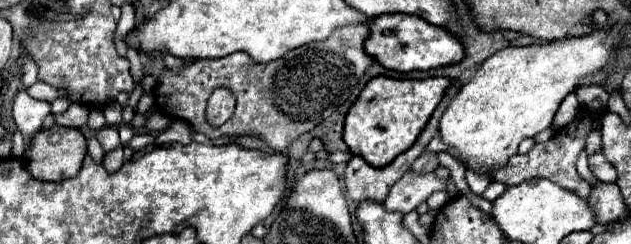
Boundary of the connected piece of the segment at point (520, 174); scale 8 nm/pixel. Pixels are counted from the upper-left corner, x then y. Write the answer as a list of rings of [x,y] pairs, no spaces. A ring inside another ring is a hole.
[[[581,109],[579,117],[577,117],[573,123],[569,123],[567,127],[563,127],[561,131],[557,131],[549,141],[545,141],[545,143],[535,143],[535,147],[533,147],[529,153],[525,153],[525,155],[521,155],[521,153],[513,155],[513,157],[509,159],[509,163],[503,167],[503,171],[499,169],[499,171],[493,173],[493,179],[499,181],[499,183],[505,183],[505,185],[519,185],[519,183],[529,181],[529,179],[547,177],[549,181],[561,185],[563,189],[573,191],[573,193],[577,193],[577,195],[583,197],[583,199],[589,199],[589,195],[591,195],[591,185],[589,185],[585,179],[579,177],[579,173],[577,173],[577,169],[575,169],[575,163],[577,163],[579,153],[585,149],[585,141],[587,141],[587,137],[589,137],[589,133],[591,133],[591,131],[599,131],[599,129],[601,129],[599,113]]]

